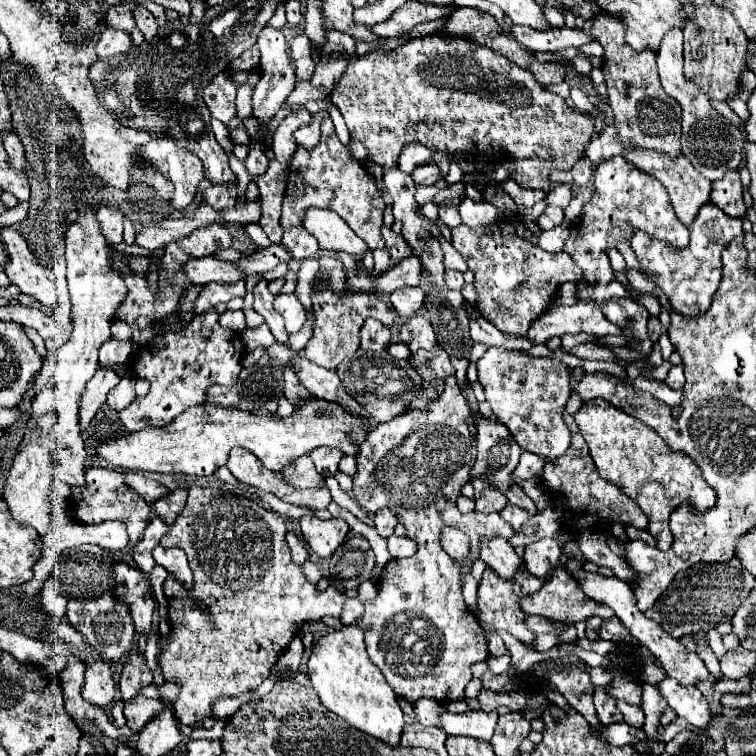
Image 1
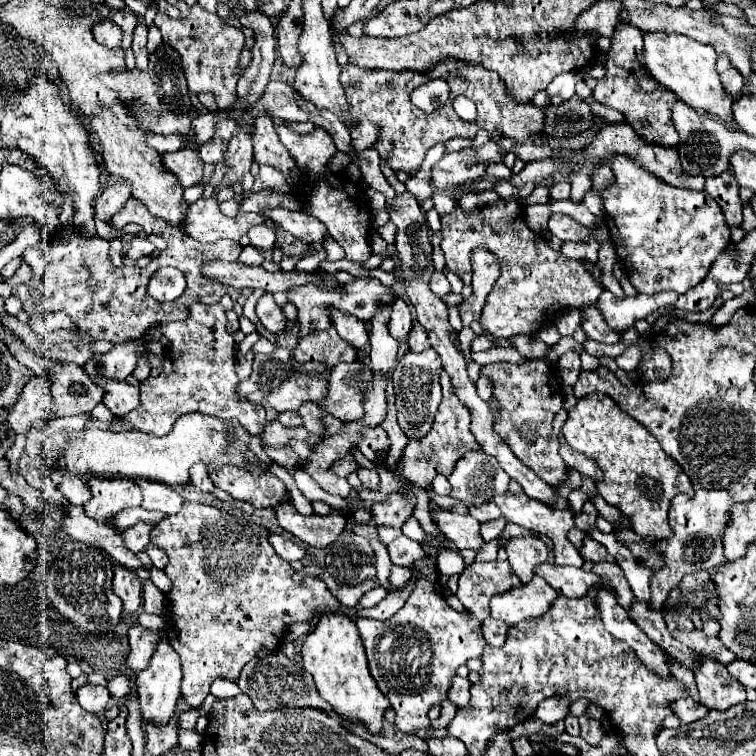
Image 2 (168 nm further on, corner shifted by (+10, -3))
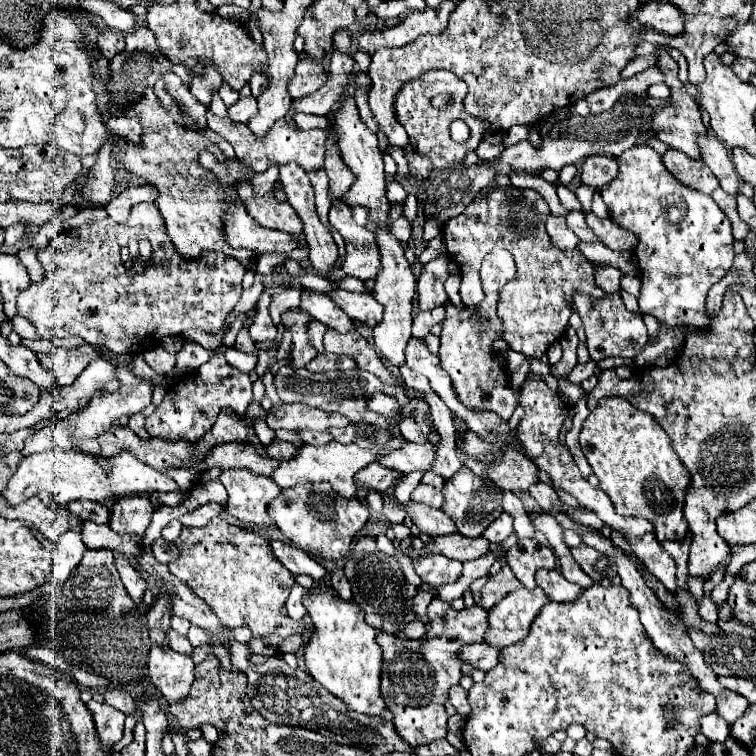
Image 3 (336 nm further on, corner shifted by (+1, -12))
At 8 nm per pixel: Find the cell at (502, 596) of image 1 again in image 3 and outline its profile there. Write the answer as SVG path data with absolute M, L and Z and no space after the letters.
M503 564L503 568L495 576L489 576L487 584L481 590L481 604L483 604L483 608L485 610L493 608L509 592L513 592L513 590L517 590L521 586L523 584L513 576L513 572L507 568L507 564Z

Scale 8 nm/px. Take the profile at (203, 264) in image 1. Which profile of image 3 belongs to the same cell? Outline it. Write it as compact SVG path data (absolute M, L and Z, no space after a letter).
M333 290L329 292L337 304L353 318L359 320L361 324L367 326L377 326L383 318L383 304L379 304L373 294L359 294L359 292L349 292L349 290Z

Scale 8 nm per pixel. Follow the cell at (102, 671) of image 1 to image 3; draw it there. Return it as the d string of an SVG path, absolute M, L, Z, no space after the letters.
M91 700L87 704L93 722L95 722L95 730L97 736L101 740L103 746L113 748L121 738L123 738L123 730L125 730L125 714L119 712L117 708L109 706L109 704L101 704Z

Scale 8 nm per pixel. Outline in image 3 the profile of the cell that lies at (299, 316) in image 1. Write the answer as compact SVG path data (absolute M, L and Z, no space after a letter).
M263 292L255 306L253 322L249 326L249 334L253 342L269 342L269 340L275 340L277 336L277 328L273 326L271 316L269 316L269 304L271 304L271 296L269 292Z

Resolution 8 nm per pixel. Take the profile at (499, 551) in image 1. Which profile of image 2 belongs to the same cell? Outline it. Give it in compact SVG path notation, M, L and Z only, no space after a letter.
M442 511L434 515L434 523L444 535L448 535L454 541L454 545L460 551L472 549L478 553L484 545L484 539L480 535L480 523L472 515L454 515Z

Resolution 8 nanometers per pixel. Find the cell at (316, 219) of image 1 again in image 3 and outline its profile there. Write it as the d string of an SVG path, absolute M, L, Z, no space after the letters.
M239 182L237 188L247 214L261 226L265 228L273 228L273 230L281 230L281 232L289 232L295 236L303 234L301 228L301 220L299 216L293 212L293 206L289 202L275 202L273 192L267 192L263 196L255 196L251 182Z

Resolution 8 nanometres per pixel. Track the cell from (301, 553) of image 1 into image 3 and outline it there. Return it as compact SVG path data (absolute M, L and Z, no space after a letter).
M271 542L271 548L273 548L273 554L275 558L293 574L307 574L311 576L313 580L323 580L325 578L325 568L321 564L317 564L309 554L305 554L301 548L289 544L289 542Z

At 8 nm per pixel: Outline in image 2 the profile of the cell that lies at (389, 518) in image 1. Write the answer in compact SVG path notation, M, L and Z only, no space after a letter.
M392 495L384 503L374 503L372 505L372 521L376 527L394 527L402 529L406 519L412 515L414 503L402 495Z

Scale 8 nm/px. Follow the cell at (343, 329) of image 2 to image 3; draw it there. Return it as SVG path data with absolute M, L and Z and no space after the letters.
M305 290L301 294L299 308L303 312L307 312L311 318L327 324L329 328L333 328L337 332L351 332L355 328L353 320L349 316L345 316L345 312L325 292Z

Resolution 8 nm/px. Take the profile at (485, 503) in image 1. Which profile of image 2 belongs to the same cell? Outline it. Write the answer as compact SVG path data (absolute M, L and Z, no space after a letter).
M486 503L482 507L472 507L470 513L472 513L474 519L480 519L480 521L490 521L490 519L500 517L500 509L494 503Z

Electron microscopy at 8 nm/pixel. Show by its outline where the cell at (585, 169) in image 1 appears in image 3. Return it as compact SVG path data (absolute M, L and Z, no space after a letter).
M573 210L573 212L567 214L567 226L579 236L581 242L601 242L601 240L593 234L593 230L589 230L589 226L587 226L587 222L585 222L585 214L579 212L579 210Z

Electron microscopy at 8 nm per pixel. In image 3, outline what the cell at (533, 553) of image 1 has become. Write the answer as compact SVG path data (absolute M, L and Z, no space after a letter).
M521 538L507 554L507 564L517 580L523 582L525 588L533 590L535 584L535 572L539 568L553 570L557 568L557 556L549 544L533 538Z

